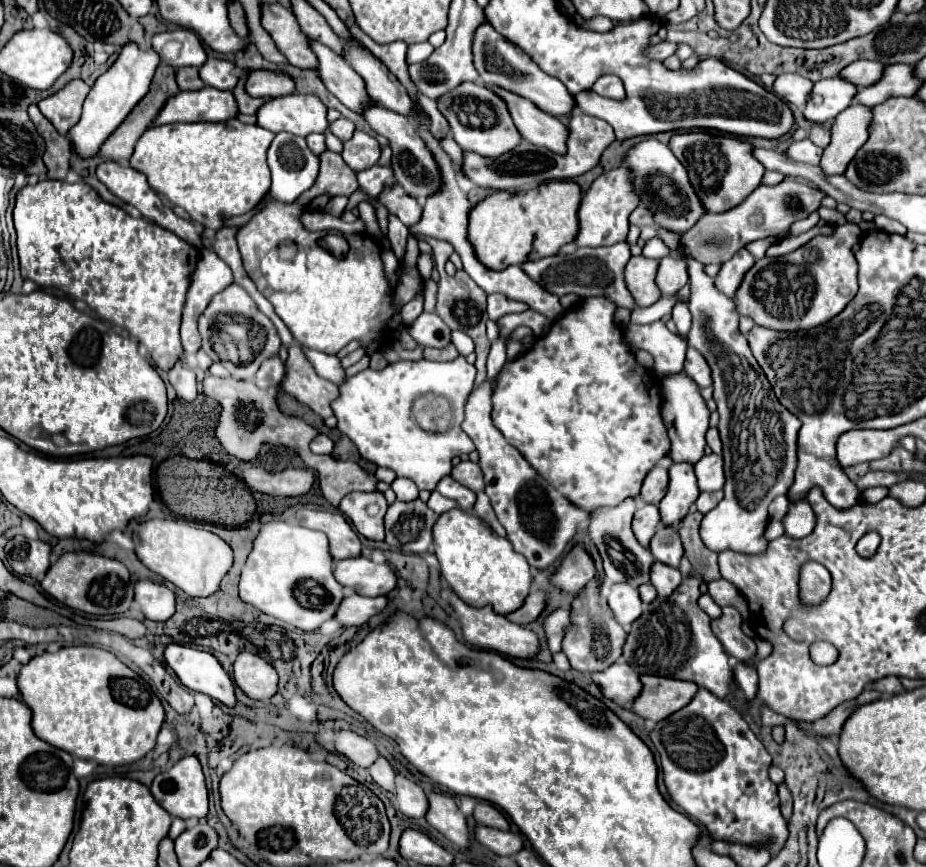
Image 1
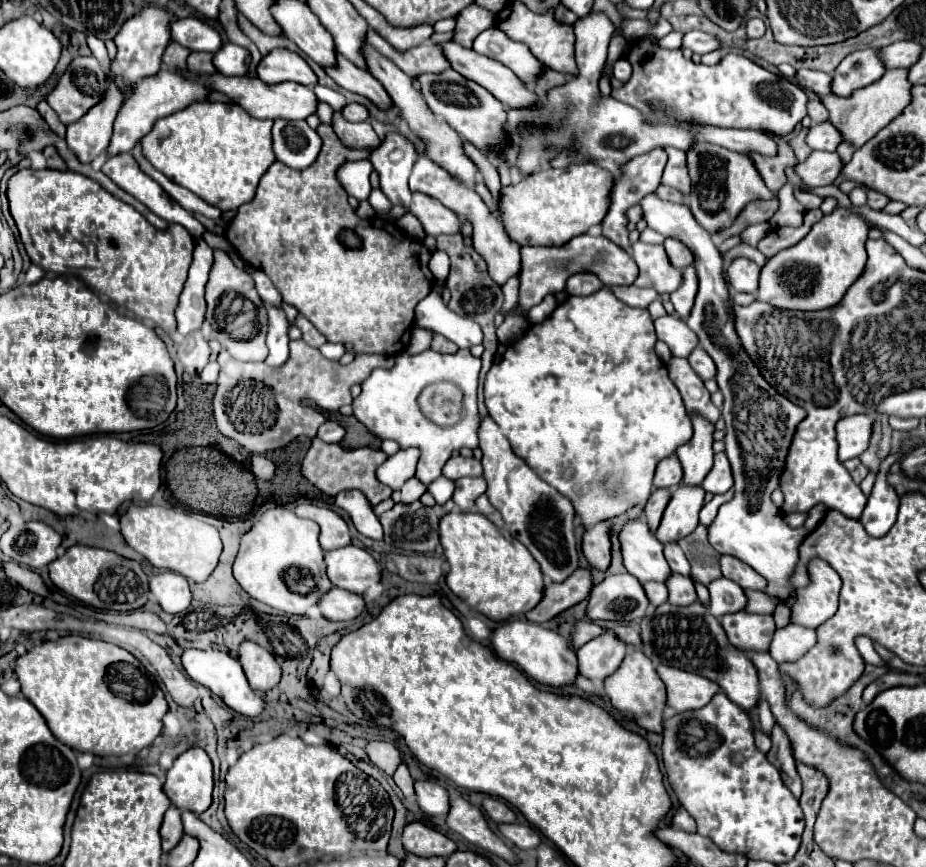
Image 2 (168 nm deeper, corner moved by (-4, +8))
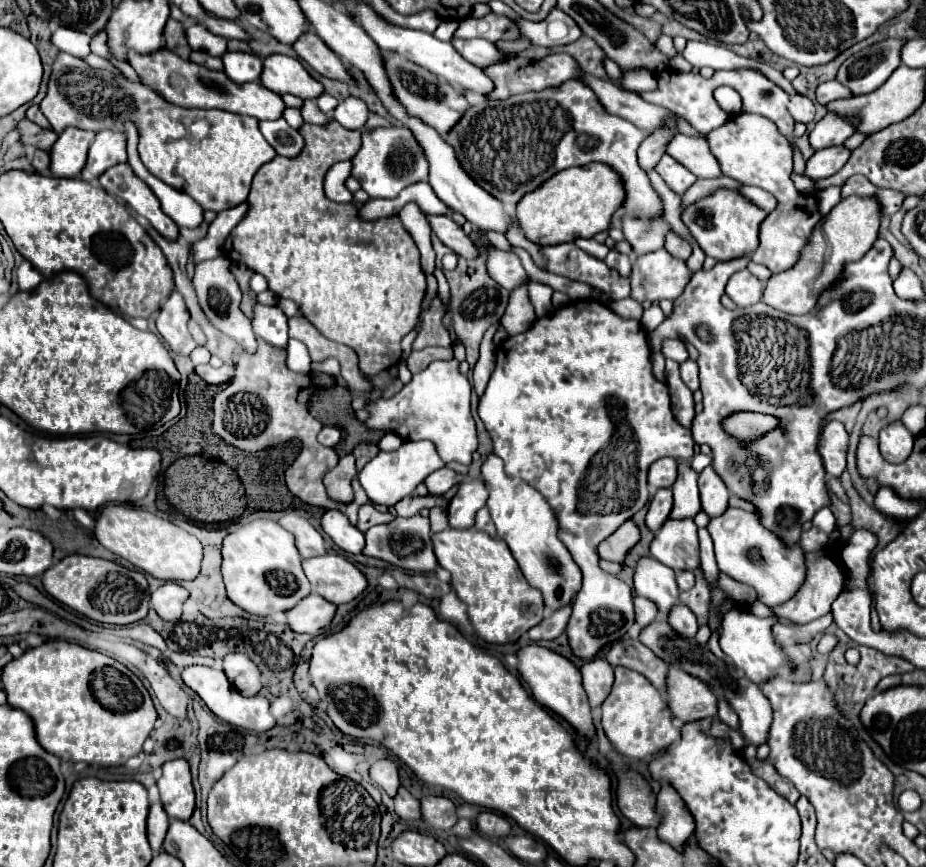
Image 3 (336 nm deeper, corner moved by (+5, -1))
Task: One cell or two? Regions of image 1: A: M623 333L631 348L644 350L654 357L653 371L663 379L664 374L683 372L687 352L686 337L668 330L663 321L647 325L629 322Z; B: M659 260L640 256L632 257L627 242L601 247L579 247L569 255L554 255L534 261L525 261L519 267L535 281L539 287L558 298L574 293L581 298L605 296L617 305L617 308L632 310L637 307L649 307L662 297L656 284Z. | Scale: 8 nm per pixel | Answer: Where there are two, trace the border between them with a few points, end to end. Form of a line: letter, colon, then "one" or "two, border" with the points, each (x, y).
A: one
B: two, border (630, 255), (624, 268), (624, 280), (635, 305)

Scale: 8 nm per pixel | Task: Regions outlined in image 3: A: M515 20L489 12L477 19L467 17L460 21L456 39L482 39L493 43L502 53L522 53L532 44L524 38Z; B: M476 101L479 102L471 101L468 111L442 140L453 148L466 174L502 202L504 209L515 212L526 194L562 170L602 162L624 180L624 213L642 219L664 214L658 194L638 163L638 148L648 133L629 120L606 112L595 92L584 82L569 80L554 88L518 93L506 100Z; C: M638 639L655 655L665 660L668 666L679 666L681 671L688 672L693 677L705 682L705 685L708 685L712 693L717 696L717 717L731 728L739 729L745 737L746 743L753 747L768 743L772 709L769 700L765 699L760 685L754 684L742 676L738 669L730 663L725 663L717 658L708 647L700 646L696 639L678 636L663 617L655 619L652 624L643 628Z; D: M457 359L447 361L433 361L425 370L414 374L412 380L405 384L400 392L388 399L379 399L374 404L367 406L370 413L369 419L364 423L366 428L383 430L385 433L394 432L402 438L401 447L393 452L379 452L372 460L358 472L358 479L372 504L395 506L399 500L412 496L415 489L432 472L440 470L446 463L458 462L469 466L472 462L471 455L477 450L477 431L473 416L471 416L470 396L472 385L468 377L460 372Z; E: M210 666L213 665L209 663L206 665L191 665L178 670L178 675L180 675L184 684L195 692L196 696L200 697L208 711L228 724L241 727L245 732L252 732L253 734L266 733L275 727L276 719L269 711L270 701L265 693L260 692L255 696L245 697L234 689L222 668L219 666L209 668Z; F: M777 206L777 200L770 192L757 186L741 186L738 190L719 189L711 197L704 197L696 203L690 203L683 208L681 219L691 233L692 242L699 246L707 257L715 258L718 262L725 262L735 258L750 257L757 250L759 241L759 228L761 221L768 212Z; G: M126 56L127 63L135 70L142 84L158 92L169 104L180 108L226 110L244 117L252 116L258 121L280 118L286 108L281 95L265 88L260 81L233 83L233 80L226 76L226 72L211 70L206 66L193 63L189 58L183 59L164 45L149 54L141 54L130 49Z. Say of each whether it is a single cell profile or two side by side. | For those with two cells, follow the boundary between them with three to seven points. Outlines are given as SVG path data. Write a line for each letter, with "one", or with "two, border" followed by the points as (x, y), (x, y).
A: two, border (524, 38), (499, 40), (496, 44)
B: one
C: two, border (717, 696), (722, 696), (736, 714), (738, 728)
D: two, border (403, 441), (405, 439), (428, 439), (445, 463)
E: one
F: two, border (737, 191), (752, 202), (767, 213)
G: one

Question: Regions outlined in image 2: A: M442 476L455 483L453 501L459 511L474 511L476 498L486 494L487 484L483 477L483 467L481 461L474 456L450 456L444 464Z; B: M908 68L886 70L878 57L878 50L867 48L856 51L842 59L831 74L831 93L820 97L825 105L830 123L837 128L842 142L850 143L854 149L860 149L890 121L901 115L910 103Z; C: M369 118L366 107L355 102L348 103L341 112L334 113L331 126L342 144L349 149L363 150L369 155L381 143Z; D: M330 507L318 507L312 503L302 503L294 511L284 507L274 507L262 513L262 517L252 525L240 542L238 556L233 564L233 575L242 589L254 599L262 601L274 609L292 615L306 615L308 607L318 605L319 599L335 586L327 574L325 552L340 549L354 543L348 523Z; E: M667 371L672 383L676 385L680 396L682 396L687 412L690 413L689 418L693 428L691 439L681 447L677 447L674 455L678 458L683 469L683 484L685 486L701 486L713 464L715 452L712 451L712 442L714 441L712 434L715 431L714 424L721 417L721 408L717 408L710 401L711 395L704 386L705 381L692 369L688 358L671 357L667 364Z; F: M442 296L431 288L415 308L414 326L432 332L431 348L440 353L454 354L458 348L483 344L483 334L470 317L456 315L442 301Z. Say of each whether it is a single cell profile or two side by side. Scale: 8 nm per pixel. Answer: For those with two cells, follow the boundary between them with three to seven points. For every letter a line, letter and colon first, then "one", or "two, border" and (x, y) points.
A: two, border (482, 476), (462, 476), (453, 481)
B: two, border (886, 70), (880, 78), (856, 89), (846, 97), (831, 93)
C: two, border (341, 112), (350, 121), (368, 120)
D: two, border (294, 510), (299, 516), (310, 518), (318, 526), (318, 541), (325, 551)
E: two, border (690, 414), (692, 412), (699, 413), (713, 424)
F: two, border (432, 333), (435, 331), (443, 334), (459, 347)

